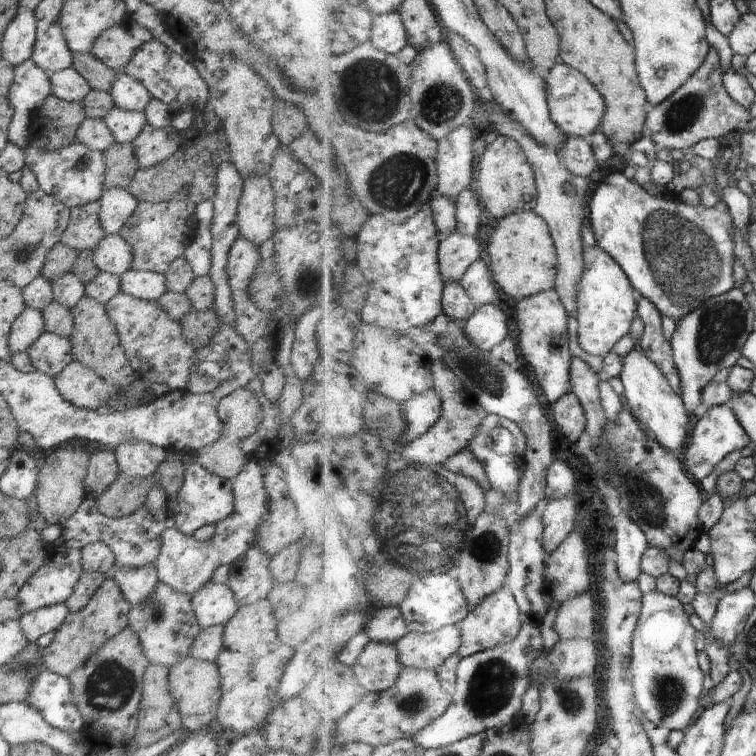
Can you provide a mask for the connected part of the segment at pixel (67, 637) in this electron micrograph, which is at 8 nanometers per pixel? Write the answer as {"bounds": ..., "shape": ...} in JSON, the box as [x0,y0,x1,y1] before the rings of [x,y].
{"bounds":[43,578,131,677],"shape":[[[113,578],[106,579],[82,610],[68,613],[66,620],[54,632],[54,640],[50,646],[43,647],[43,668],[59,672],[63,677],[70,676],[70,673],[82,666],[102,644],[106,644],[112,636],[129,626],[130,608],[131,604],[124,598],[116,581]]]}

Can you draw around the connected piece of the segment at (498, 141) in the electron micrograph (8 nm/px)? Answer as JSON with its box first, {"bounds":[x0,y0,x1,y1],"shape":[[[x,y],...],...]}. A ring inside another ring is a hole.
{"bounds":[475,133,539,218],"shape":[[[494,133],[479,162],[475,189],[482,198],[483,206],[494,218],[503,218],[518,211],[534,211],[538,206],[539,190],[537,174],[521,142],[515,138]]]}

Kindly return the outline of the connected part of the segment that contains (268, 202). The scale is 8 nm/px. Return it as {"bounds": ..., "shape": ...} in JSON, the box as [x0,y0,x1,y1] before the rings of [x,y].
{"bounds":[237,175,277,246],"shape":[[[268,175],[250,176],[243,180],[237,208],[239,236],[250,240],[254,246],[262,246],[277,230],[275,214],[274,190]]]}

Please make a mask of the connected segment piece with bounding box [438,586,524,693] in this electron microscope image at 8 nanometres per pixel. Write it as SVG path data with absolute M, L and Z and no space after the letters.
M506 586L489 596L482 606L478 606L478 610L471 612L469 617L465 618L460 624L463 636L462 648L438 670L441 681L451 693L455 693L461 662L473 654L500 646L503 641L514 642L522 632L524 625L522 616L521 605L514 596L514 591Z

